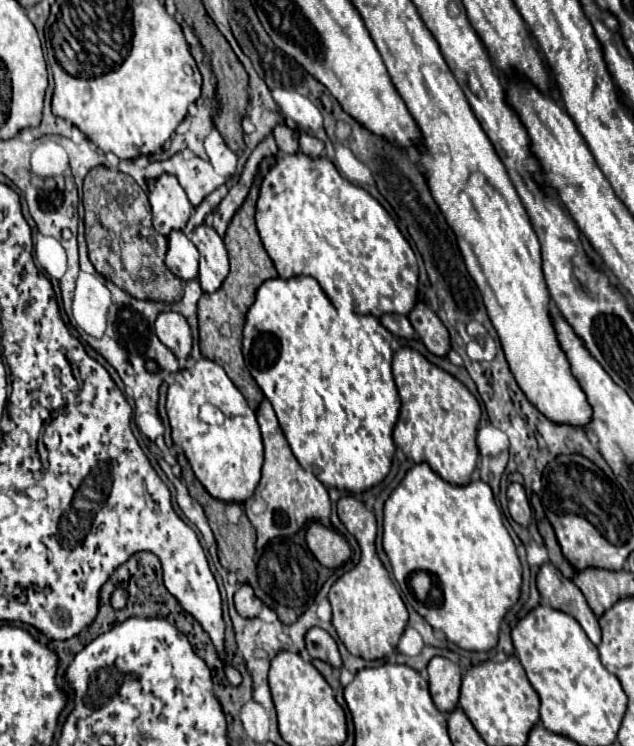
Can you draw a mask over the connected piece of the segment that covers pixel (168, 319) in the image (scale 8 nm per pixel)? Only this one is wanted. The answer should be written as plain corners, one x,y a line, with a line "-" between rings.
163,312
157,318
155,328
157,328
159,340
175,354
177,360
189,358
193,336
191,336
191,328
189,328
187,320
181,314
177,314
177,312

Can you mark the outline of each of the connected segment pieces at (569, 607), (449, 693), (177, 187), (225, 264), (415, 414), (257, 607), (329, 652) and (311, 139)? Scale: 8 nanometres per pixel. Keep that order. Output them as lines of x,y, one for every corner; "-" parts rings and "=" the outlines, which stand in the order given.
543,564
537,574
537,588
541,594
543,606
549,606
573,616
581,624
589,640
595,646
601,644
601,628
597,624
597,618
587,606
587,600
581,594
581,590
573,584
573,580
567,580
553,564
=
435,656
429,666
429,690
435,706
441,712
451,712
459,704
459,688
461,688
461,668
441,656
=
173,176
157,178
149,202
153,208
153,228
163,236
169,236
171,230
183,230
193,210
185,190
=
197,226
193,230
191,242
201,254
199,262
199,284
203,292
215,292
229,274
229,258
221,236
211,226
=
411,348
395,352
393,376
401,398
401,414
393,432
395,446
415,464
427,462
445,482
453,486
469,484
479,458
477,424
481,420
481,408
477,398
465,384
=
243,584
235,594
235,608
243,618
255,618
261,612
263,604
253,594
253,588
249,588
249,584
=
311,628
305,636
305,644
307,644
307,652
313,658
319,658
327,664
331,664
333,668
341,668
343,660
341,654
337,650
337,642
321,628
=
301,132
299,134
299,150
303,154
307,154
309,158
321,158
325,148
323,148
323,142
321,140
317,140
315,136
311,136
307,132

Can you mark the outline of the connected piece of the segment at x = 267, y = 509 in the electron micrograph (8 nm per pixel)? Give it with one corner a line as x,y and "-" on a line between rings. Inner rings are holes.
269,400
261,402
257,420
259,420
263,444
265,444
265,464
263,464
263,476
261,476
261,482
259,482
255,494
245,502
245,512
257,530
257,540
261,536
261,548
263,548
267,544
267,540
271,540
271,538
293,536
307,522
311,522
311,520
319,522
323,518
329,518
331,516
331,500
329,500
327,488
315,476
311,476
309,472
305,472
299,466

